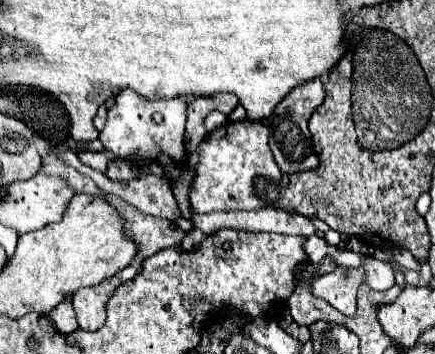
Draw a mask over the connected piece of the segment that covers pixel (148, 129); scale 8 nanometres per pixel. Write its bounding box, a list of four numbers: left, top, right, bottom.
[100,90,186,180]

